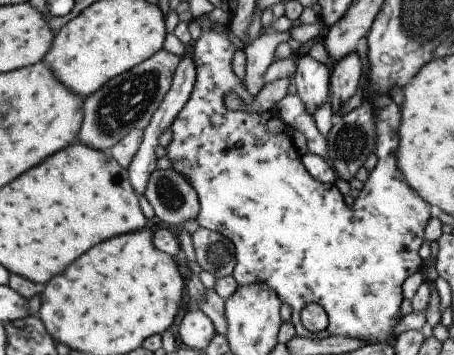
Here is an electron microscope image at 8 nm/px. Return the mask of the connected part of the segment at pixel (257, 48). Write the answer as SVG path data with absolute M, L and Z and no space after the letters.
M270 27L264 34L259 35L252 44L244 47L246 53L246 73L244 77L247 89L252 95L260 94L264 88L265 74L274 62L276 48L286 40L290 40L291 30L279 32Z

